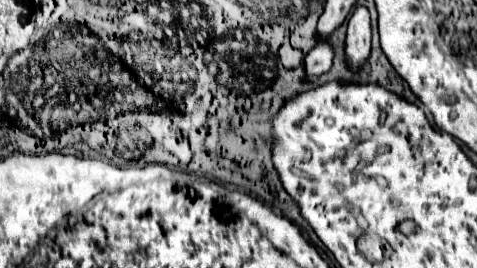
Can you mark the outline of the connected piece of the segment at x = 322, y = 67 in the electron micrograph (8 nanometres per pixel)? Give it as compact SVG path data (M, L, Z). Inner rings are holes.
M322 40L320 44L316 44L310 50L310 54L306 56L306 74L308 74L308 78L328 72L330 66L332 66L332 60L334 60L334 46L330 44L330 40Z

